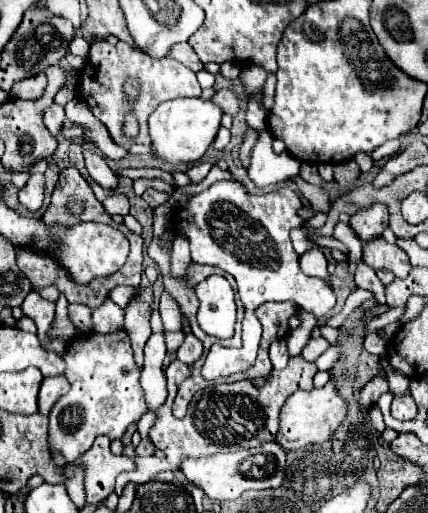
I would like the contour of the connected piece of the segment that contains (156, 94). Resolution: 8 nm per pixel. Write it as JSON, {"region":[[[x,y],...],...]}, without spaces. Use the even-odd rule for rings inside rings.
{"region":[[[106,40],[90,44],[90,54],[88,54],[84,70],[80,72],[80,80],[78,80],[80,98],[86,102],[90,112],[106,126],[106,130],[110,132],[110,138],[126,150],[132,144],[150,144],[148,116],[156,110],[156,106],[160,102],[166,102],[166,100],[172,100],[172,98],[184,98],[184,96],[200,96],[200,92],[202,92],[202,88],[196,80],[196,74],[190,68],[186,68],[184,64],[180,64],[176,60],[170,60],[170,58],[162,58],[162,60],[150,58],[148,54],[128,46],[126,42],[118,42],[116,46],[112,46]],[[130,76],[138,78],[140,84],[142,84],[140,86],[140,98],[138,98],[138,102],[134,102],[134,112],[136,112],[138,122],[140,122],[138,138],[126,138],[118,128],[120,118],[124,118],[128,108],[132,108],[124,100],[124,94],[122,94],[122,84]]]}

